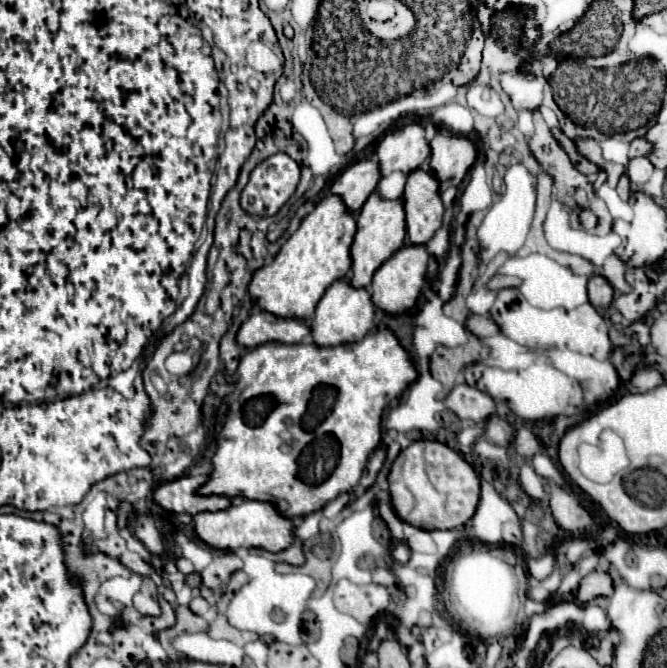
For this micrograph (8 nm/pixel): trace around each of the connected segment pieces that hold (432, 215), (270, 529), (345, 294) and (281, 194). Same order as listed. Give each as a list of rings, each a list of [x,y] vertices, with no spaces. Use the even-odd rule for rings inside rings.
[[[416,170],[408,176],[404,194],[406,238],[414,246],[426,244],[442,226],[444,208],[438,194],[438,180],[428,170]]]
[[[238,500],[220,512],[200,512],[192,516],[192,528],[204,544],[216,550],[264,548],[268,552],[280,552],[292,542],[292,522],[282,518],[272,504],[256,500]]]
[[[336,280],[320,298],[314,318],[310,320],[310,334],[316,346],[340,346],[346,342],[358,342],[372,330],[374,304],[366,288],[352,288],[344,280]]]
[[[274,154],[252,170],[240,204],[248,214],[274,216],[294,194],[298,180],[298,164],[288,154]]]

